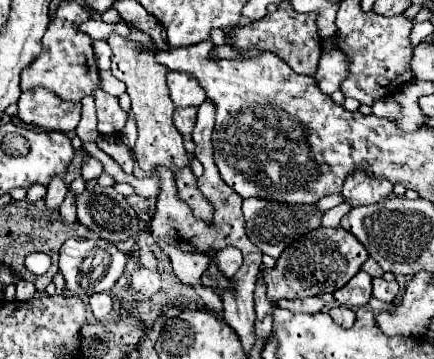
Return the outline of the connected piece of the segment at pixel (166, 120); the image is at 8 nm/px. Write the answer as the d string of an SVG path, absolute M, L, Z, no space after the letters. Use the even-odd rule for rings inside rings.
M131 26L129 38L123 38L119 34L111 34L107 38L107 44L111 46L111 72L115 78L123 80L127 86L127 94L131 98L131 110L133 110L137 130L139 130L139 138L133 148L133 156L143 172L153 172L155 166L167 166L169 170L173 170L179 196L187 204L191 204L193 214L197 218L209 220L209 216L211 216L209 202L205 202L201 192L197 192L197 186L195 186L197 178L191 174L189 156L185 152L183 138L171 120L175 104L169 100L169 88L167 88L167 80L165 80L167 68L157 64L153 52L135 52L135 40L151 40L151 38L133 26Z

